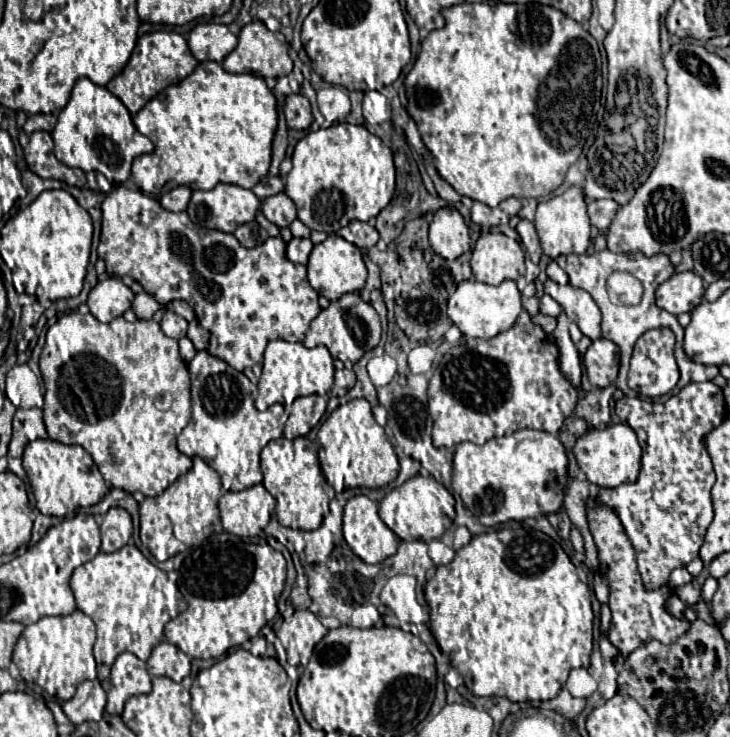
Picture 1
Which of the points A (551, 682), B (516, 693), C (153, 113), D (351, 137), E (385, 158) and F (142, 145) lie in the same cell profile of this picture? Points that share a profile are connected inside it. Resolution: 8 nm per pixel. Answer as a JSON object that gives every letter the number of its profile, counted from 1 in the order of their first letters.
{"A":1,"B":1,"C":2,"D":3,"E":3,"F":4}

